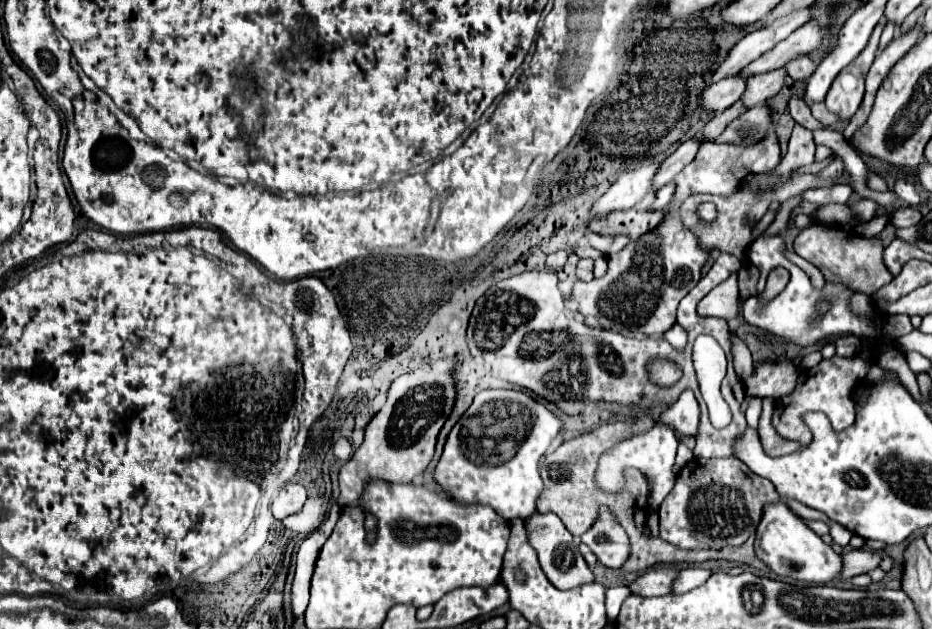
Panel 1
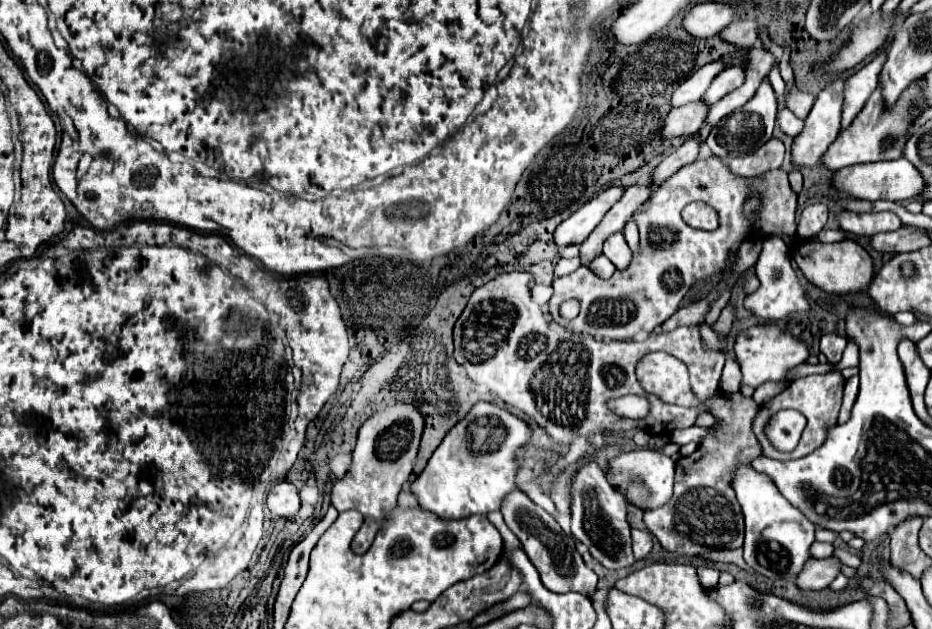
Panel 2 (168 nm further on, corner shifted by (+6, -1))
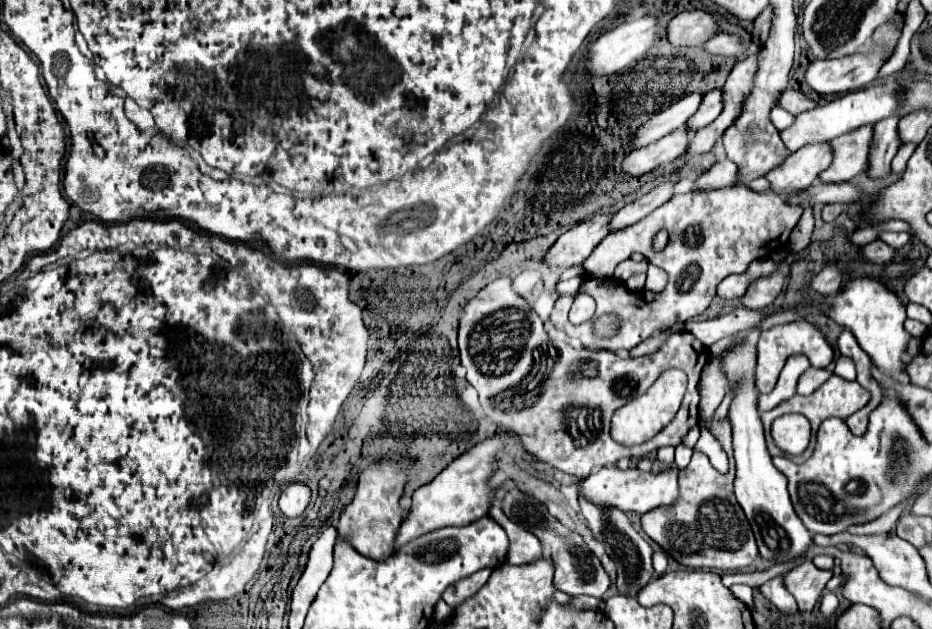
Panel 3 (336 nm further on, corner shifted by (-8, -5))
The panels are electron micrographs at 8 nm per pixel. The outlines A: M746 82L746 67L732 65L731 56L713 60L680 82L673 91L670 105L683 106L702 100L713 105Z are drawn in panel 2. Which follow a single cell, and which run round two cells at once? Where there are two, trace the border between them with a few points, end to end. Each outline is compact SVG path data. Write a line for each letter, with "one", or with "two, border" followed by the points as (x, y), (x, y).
A: two, border (732, 65), (723, 69), (712, 80), (702, 95), (703, 98)

